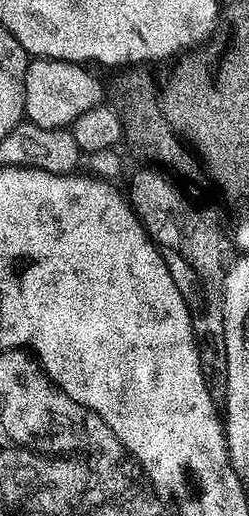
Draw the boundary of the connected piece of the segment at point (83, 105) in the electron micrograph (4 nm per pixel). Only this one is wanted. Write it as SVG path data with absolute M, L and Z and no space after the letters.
M33 58L27 68L25 77L25 118L34 122L39 128L64 130L72 127L73 122L79 120L87 112L102 105L101 82L92 74L92 69L86 68L79 62L60 62L50 58Z

